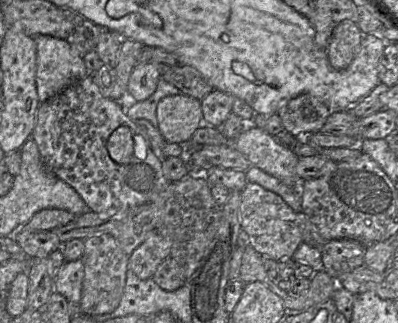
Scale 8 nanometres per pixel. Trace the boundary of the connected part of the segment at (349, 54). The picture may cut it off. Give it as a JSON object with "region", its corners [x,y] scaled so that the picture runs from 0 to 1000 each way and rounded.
{"region":[[[864,62],[839,80],[819,152],[837,211],[862,217],[882,198],[902,161],[910,108],[897,68],[884,62]]]}

